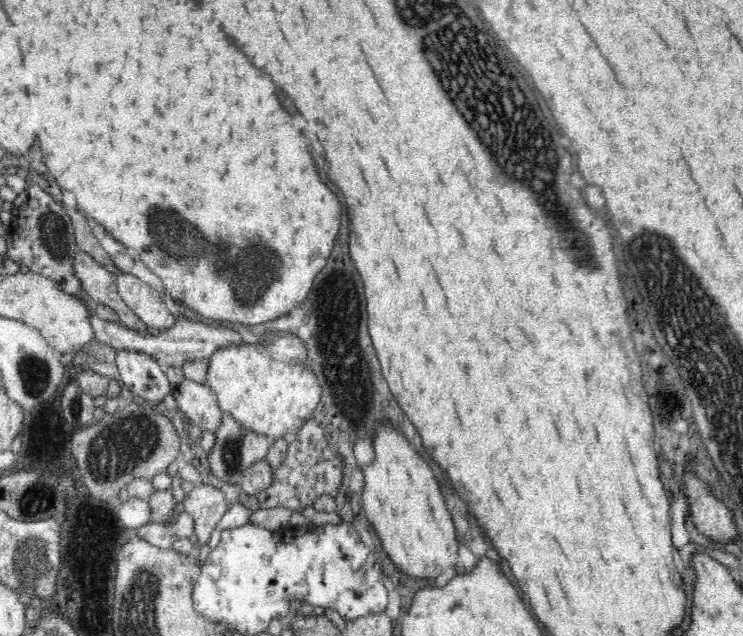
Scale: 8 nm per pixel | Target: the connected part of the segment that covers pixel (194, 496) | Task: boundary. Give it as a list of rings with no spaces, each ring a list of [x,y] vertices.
[[[198,484],[183,500],[185,511],[195,522],[194,544],[201,546],[229,509],[224,493],[210,484]]]

